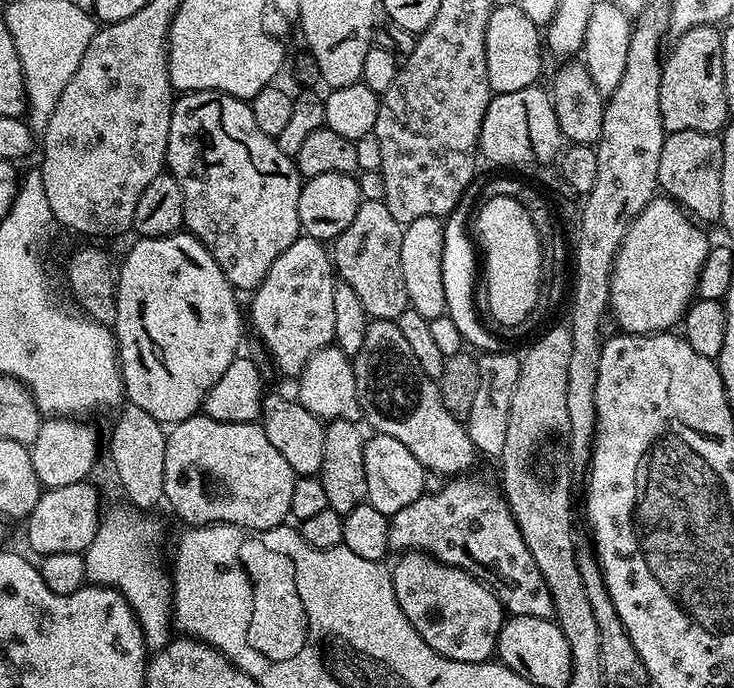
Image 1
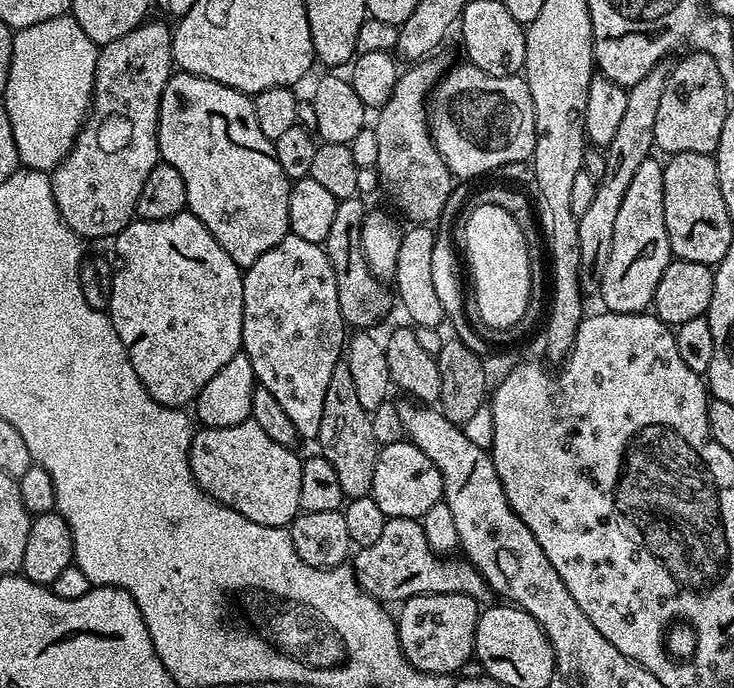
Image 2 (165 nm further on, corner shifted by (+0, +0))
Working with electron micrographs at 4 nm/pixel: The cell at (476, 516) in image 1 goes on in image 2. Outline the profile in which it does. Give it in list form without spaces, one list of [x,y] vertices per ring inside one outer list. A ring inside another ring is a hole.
[[[393,516],[386,526],[382,526],[381,536],[371,546],[359,549],[351,557],[350,567],[356,573],[360,591],[381,602],[403,602],[411,596],[425,596],[431,592],[461,592],[484,602],[490,596],[490,589],[480,571],[467,559],[452,559],[456,558],[445,558],[433,552],[430,542],[426,542],[424,525],[420,520]]]

